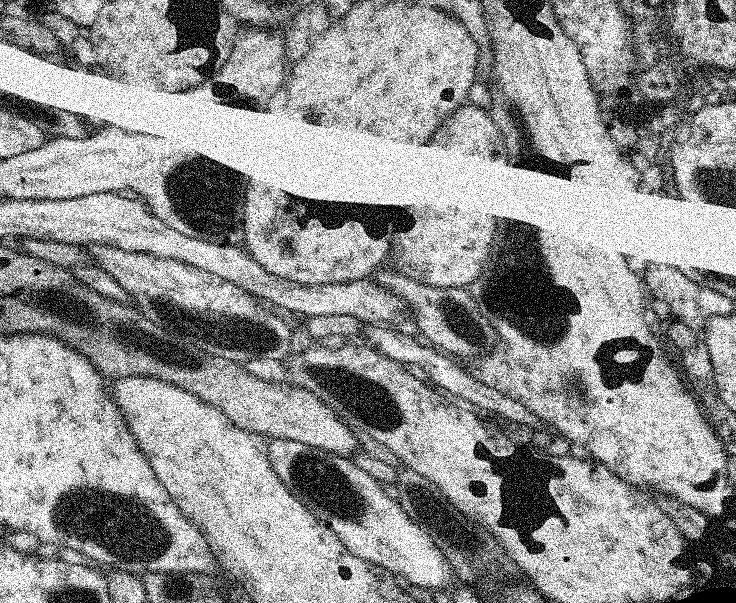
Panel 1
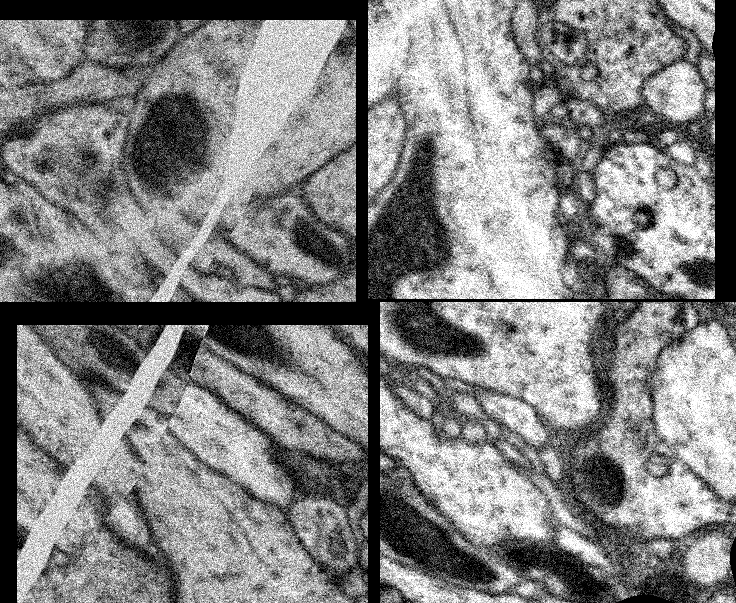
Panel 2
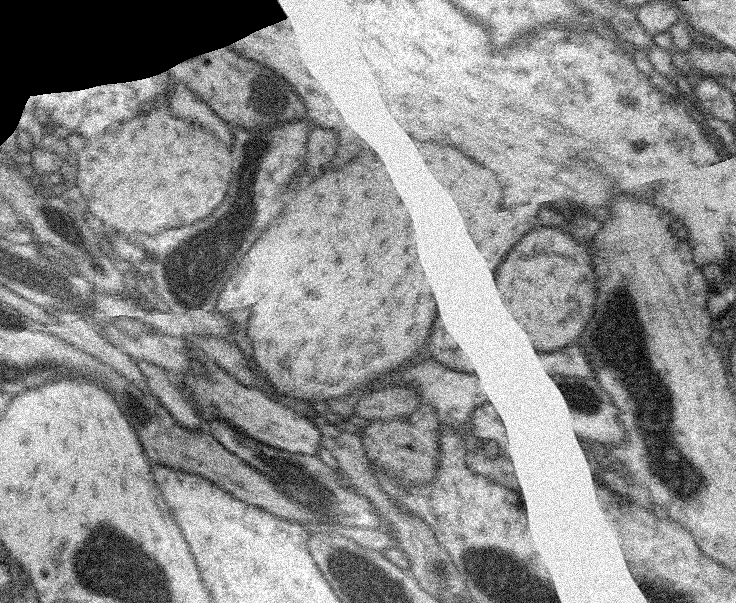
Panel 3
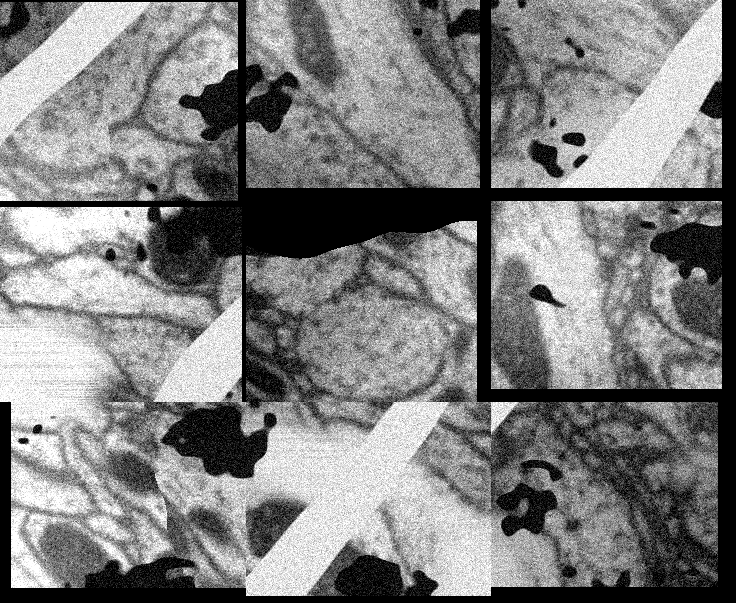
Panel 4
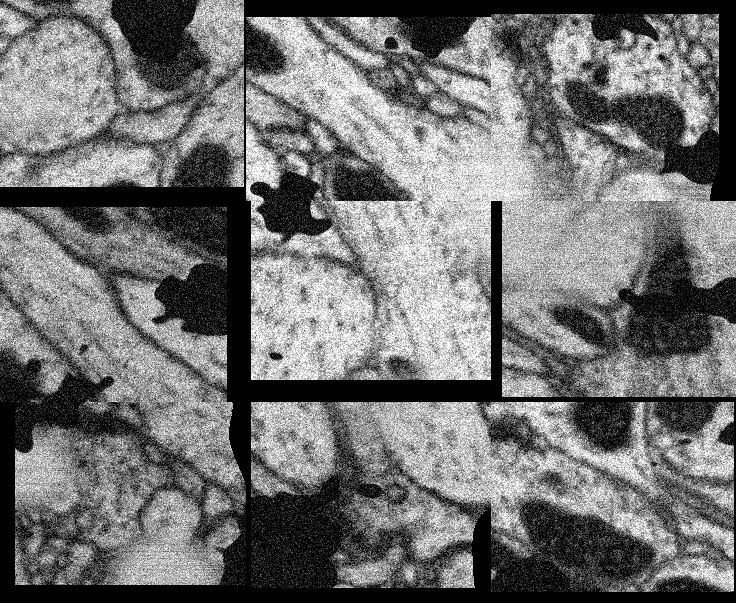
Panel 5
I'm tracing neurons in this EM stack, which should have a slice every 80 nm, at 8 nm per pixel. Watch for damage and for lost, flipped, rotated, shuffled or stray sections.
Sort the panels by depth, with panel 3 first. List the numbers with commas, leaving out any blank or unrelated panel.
3, 4, 1, 5, 2

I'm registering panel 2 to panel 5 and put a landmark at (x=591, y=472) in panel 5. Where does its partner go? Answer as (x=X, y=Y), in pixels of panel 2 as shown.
(x=60, y=219)

